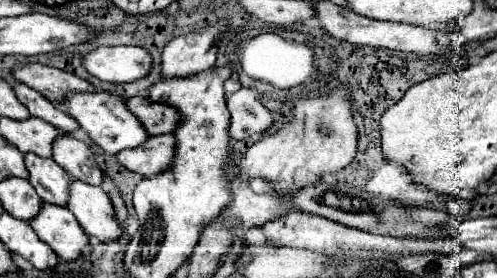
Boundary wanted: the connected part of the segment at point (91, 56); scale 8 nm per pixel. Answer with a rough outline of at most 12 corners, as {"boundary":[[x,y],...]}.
{"boundary":[[98,46],[82,66],[104,82],[148,74],[150,54],[138,46]]}

